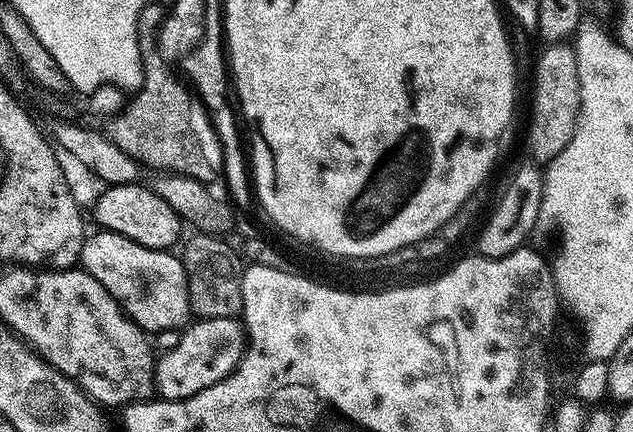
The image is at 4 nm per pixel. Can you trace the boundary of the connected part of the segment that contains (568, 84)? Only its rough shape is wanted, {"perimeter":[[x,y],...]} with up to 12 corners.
{"perimeter":[[553,43],[536,59],[528,151],[551,163],[580,116],[576,52]]}

